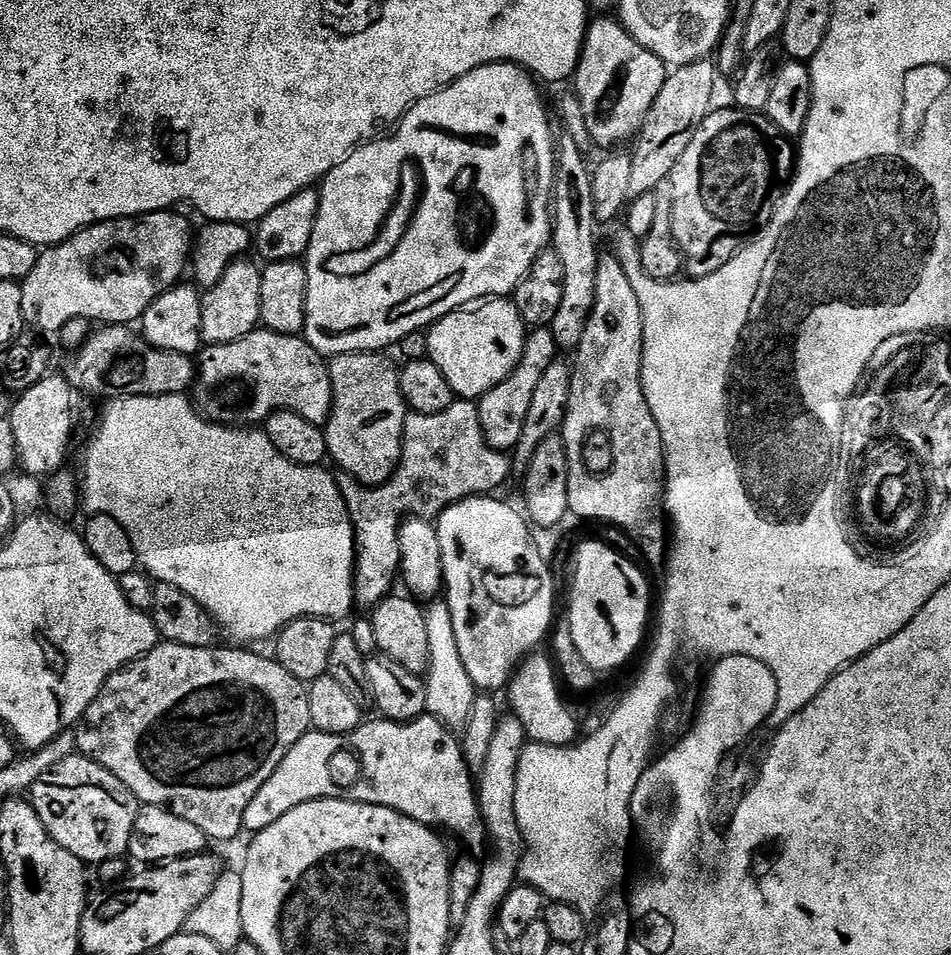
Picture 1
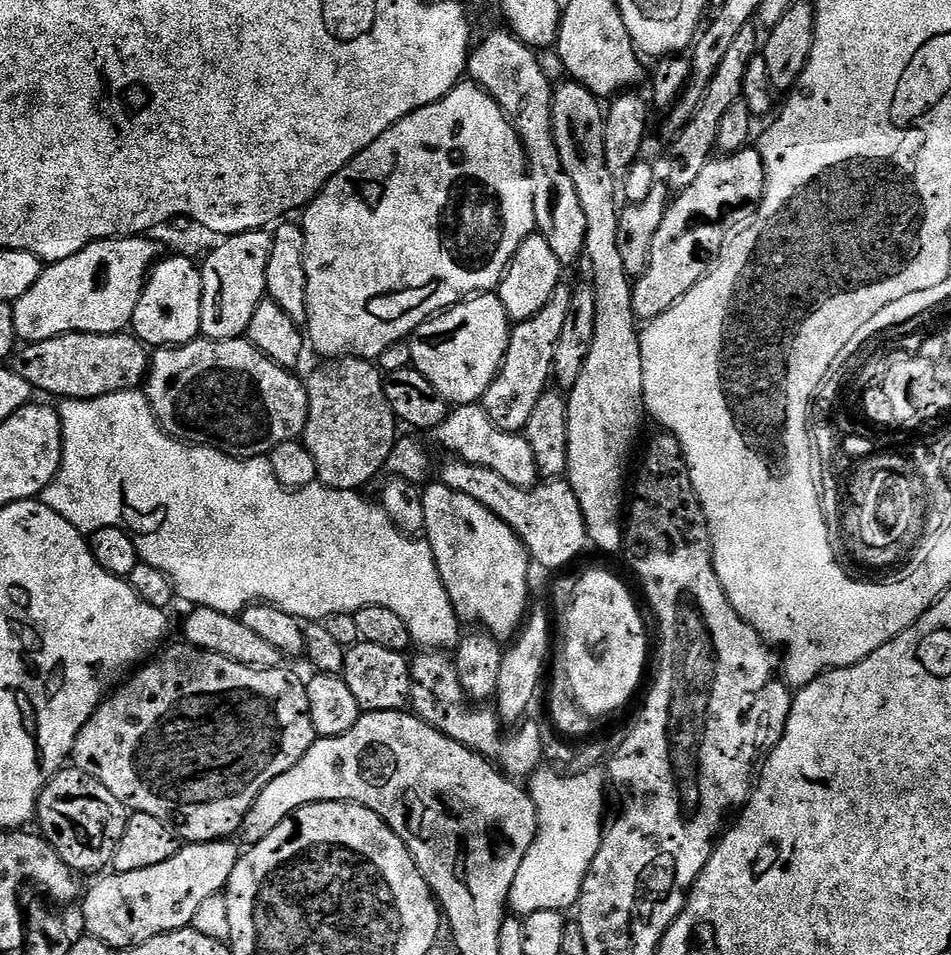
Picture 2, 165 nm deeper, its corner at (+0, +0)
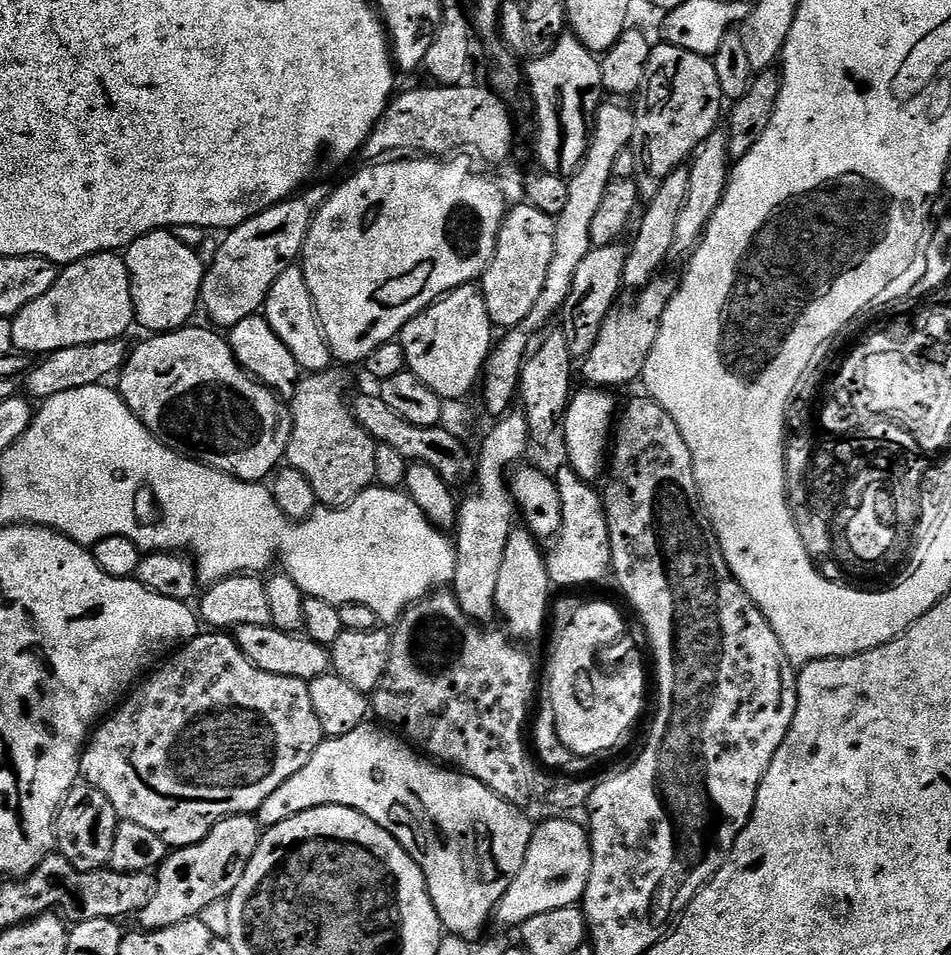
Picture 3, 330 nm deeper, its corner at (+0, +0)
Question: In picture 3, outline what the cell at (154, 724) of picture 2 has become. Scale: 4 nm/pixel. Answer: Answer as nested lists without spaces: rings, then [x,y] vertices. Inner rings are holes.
[[[208,630],[189,640],[187,644],[177,647],[147,679],[137,683],[127,699],[91,733],[83,752],[80,753],[80,776],[87,787],[96,788],[106,794],[110,806],[114,806],[120,820],[138,822],[138,826],[154,830],[154,834],[158,834],[168,843],[169,849],[175,850],[202,842],[202,838],[210,834],[212,827],[226,816],[255,814],[262,802],[266,802],[266,798],[270,798],[270,794],[274,794],[274,790],[278,790],[278,786],[286,782],[286,778],[294,778],[294,774],[298,774],[298,770],[302,770],[302,766],[310,762],[314,750],[318,750],[325,738],[322,722],[318,722],[318,714],[314,714],[314,706],[310,703],[307,680],[286,678],[282,674],[266,674],[266,670],[258,670],[258,666],[248,661],[246,654],[236,645],[231,635],[220,630]]]

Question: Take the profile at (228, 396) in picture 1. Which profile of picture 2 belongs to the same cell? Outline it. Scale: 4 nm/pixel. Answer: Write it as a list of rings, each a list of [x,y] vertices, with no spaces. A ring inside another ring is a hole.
[[[197,338],[174,348],[151,353],[146,395],[156,421],[169,436],[185,444],[206,444],[241,460],[267,457],[274,446],[303,437],[308,417],[308,389],[295,371],[278,366],[249,340],[205,340]]]

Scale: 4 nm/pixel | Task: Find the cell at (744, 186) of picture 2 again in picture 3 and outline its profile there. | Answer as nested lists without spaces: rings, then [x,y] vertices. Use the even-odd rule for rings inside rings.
[[[657,275],[656,279],[651,280],[645,288],[639,289],[635,293],[636,305],[633,308],[623,308],[617,306],[610,310],[610,314],[606,314],[606,322],[602,322],[602,330],[598,334],[598,342],[594,342],[594,350],[590,350],[588,356],[583,357],[584,376],[589,385],[605,390],[616,390],[619,384],[632,384],[641,379],[644,375],[644,367],[646,366],[646,358],[650,354],[650,350],[654,350],[654,342],[660,333],[660,319],[666,310],[666,306],[670,302],[670,298],[676,295],[678,287],[675,279]]]

